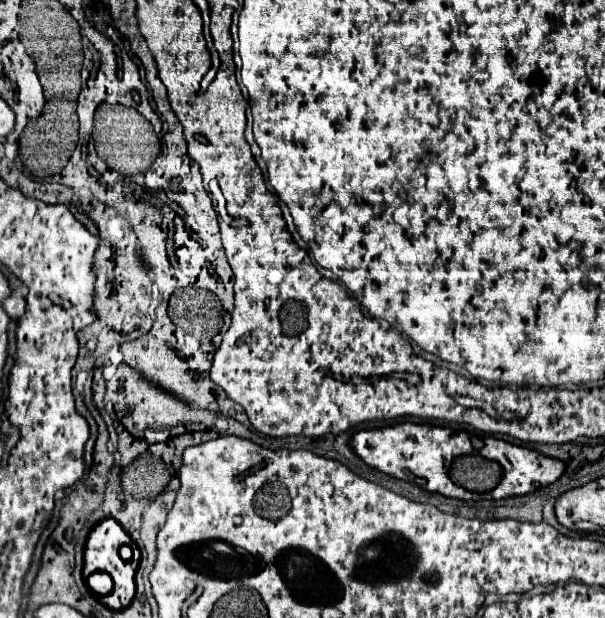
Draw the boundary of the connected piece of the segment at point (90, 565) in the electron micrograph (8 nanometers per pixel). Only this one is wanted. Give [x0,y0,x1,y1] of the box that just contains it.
[83,518,139,578]

